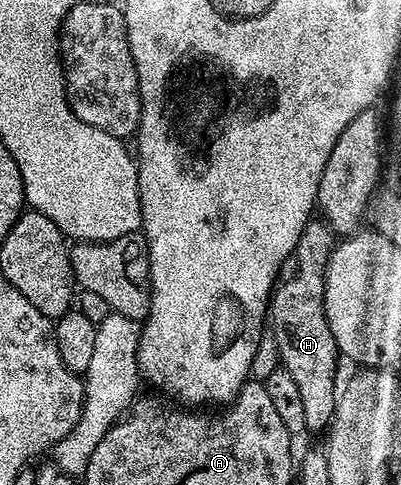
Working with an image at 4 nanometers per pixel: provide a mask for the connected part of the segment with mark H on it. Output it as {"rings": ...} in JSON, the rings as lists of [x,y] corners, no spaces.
{"rings":[[[325,220],[307,222],[292,255],[294,275],[287,282],[282,280],[275,285],[268,307],[269,333],[270,330],[274,333],[278,358],[287,376],[294,381],[302,422],[310,430],[325,431],[329,427],[339,396],[336,386],[334,390],[334,373],[338,370],[340,355],[324,312],[326,269],[335,245],[336,235]]]}

